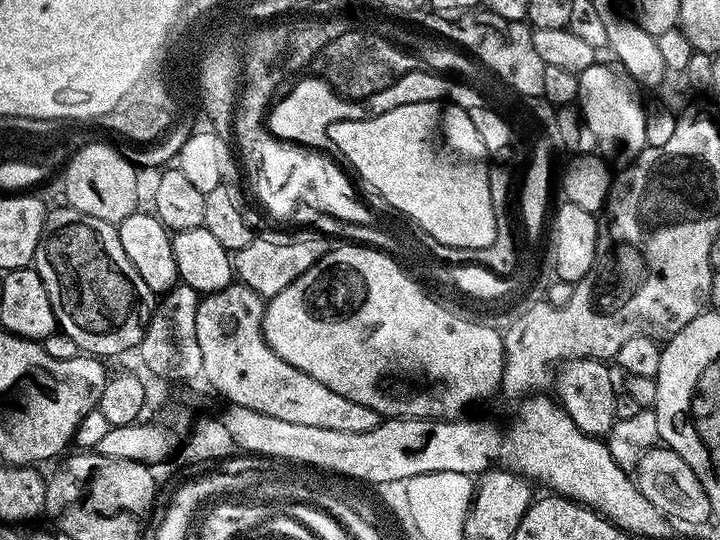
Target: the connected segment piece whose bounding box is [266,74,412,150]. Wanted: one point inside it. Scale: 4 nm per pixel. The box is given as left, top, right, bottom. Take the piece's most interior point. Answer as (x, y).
(311, 108)

